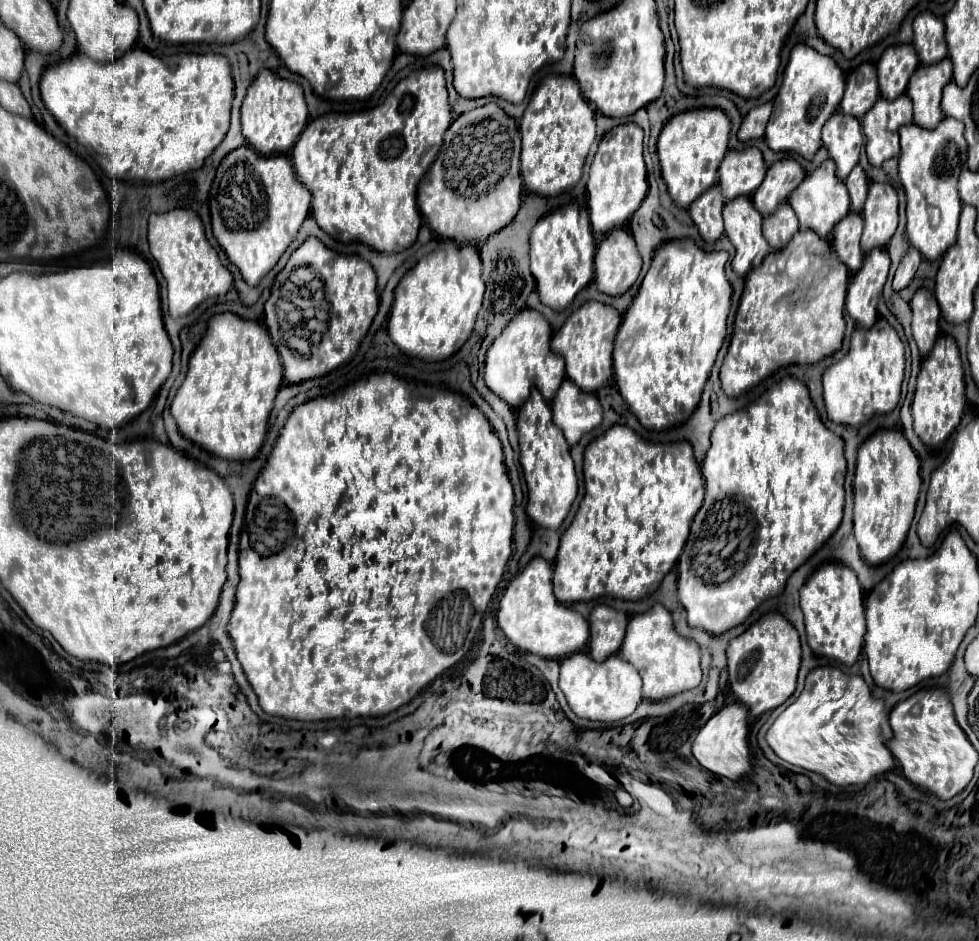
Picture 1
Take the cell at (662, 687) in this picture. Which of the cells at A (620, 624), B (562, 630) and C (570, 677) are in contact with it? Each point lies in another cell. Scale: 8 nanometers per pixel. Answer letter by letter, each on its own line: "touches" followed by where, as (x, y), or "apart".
A: touches (625, 634)
B: apart
C: touches (637, 672)

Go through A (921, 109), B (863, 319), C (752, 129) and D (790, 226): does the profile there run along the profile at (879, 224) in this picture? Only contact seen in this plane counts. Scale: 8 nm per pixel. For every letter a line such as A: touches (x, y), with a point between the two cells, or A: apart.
A: apart
B: touches (875, 248)
C: apart
D: apart

